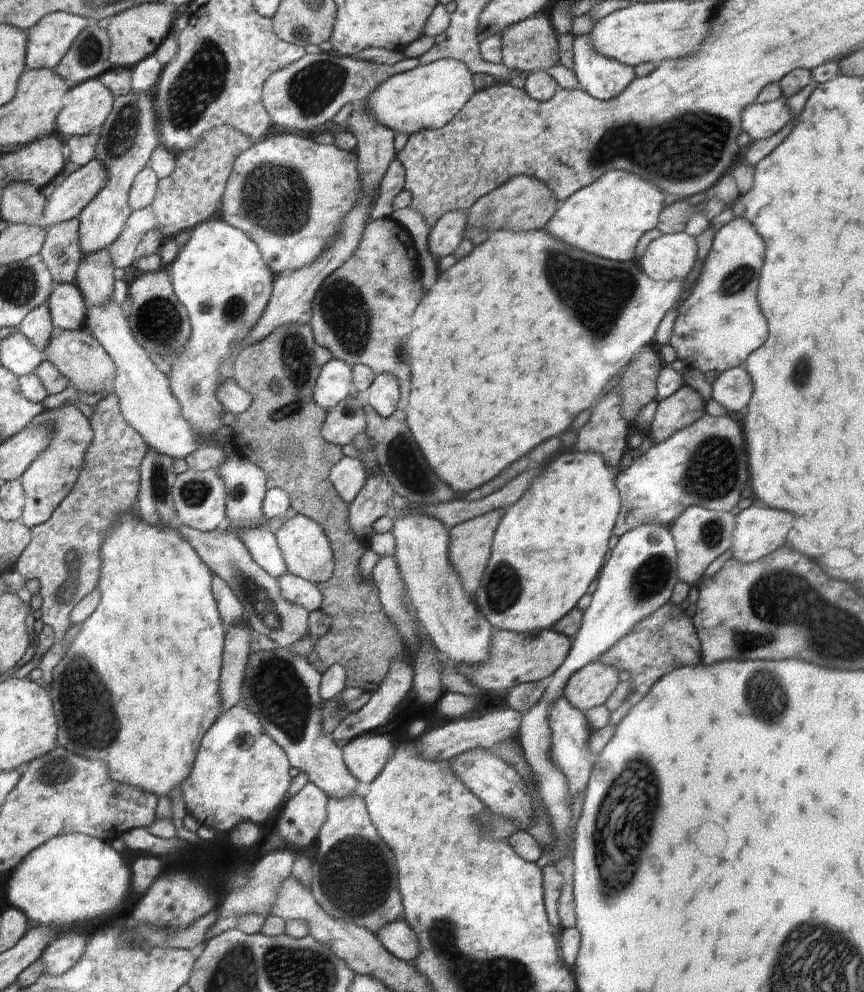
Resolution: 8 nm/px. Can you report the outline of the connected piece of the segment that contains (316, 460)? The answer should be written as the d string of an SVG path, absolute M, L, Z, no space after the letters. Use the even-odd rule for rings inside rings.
M283 324L278 328L272 330L270 334L267 334L261 342L255 342L251 345L244 346L237 352L236 361L233 365L234 375L231 377L237 385L240 385L240 388L243 388L248 391L248 394L252 396L252 402L250 406L242 414L236 415L237 420L232 428L232 434L230 438L231 446L234 450L242 456L254 461L267 475L267 488L279 488L284 492L288 493L290 497L290 505L292 506L294 513L300 513L302 515L309 516L312 520L315 520L321 527L322 530L326 533L326 538L328 538L334 557L334 570L333 575L330 580L327 580L325 583L318 583L317 587L320 589L320 592L323 596L323 601L321 604L320 610L324 611L331 620L328 632L324 636L320 637L320 640L316 641L312 652L307 656L307 660L312 663L312 666L316 668L320 674L326 672L330 666L339 664L345 668L347 672L347 677L345 680L346 686L358 686L366 692L376 692L378 687L381 685L381 682L384 680L384 677L388 674L389 668L391 667L391 662L398 657L403 659L412 659L411 656L408 656L410 653L407 648L403 638L399 635L397 628L392 624L390 617L383 611L382 603L379 599L379 592L376 586L376 583L373 580L372 574L362 574L360 569L358 569L358 562L362 558L364 552L369 549L370 542L369 538L362 538L360 540L357 537L357 534L352 530L352 527L349 525L349 504L346 504L340 496L338 496L335 488L333 487L332 481L329 477L329 472L331 468L343 457L341 453L341 447L338 445L333 445L329 443L323 433L323 422L325 421L327 411L325 408L319 407L316 402L313 401L313 388L315 387L320 367L315 359L315 348L317 347L317 342L315 341L313 330L311 325L301 325L301 324Z

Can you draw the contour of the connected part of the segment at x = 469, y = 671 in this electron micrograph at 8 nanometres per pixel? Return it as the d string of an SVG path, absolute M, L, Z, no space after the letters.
M506 629L494 630L489 657L480 664L454 664L479 691L502 692L522 683L547 681L551 674L566 660L573 638L554 629L544 629L535 634L522 634Z

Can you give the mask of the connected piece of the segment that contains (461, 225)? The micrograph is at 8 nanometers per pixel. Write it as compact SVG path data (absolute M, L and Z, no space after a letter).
M451 210L440 217L428 235L429 252L435 260L453 254L465 238L466 223L466 210Z

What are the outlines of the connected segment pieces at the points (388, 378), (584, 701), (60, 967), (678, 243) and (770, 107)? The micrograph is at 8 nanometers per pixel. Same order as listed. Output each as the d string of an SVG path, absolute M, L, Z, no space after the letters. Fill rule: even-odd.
M377 373L364 393L367 404L383 416L394 414L399 401L399 380L390 373Z
M601 661L585 664L566 681L562 695L582 712L604 705L618 686L618 673Z
M72 929L55 938L40 958L45 964L43 973L59 975L74 967L82 959L87 942L88 938L84 934Z
M686 231L662 234L643 252L638 264L652 280L684 281L696 262L696 239Z
M784 98L747 104L742 109L740 118L741 130L749 134L752 142L770 138L791 120L787 100Z

